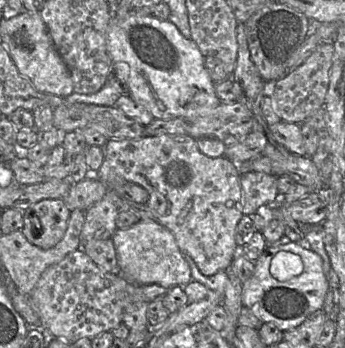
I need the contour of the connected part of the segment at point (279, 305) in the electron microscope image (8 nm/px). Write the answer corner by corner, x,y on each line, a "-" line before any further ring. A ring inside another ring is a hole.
283,238
280,243
269,244
254,262
252,276
242,285
242,307
250,309
262,323
273,323
282,332
291,330
302,324
311,314
323,309
328,281
323,270
323,262
319,255
302,246

